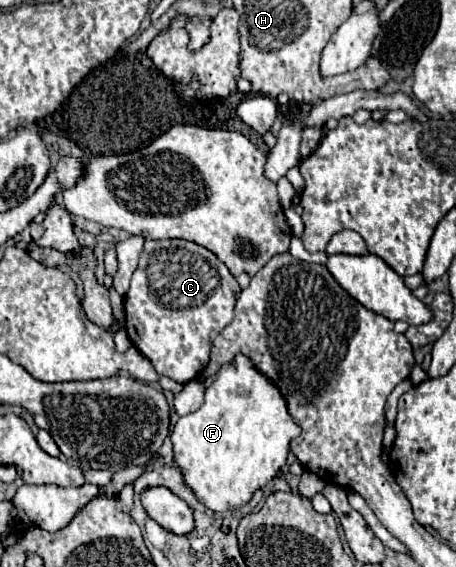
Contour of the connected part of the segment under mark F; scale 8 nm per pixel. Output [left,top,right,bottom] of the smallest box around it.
[173,355,301,513]

